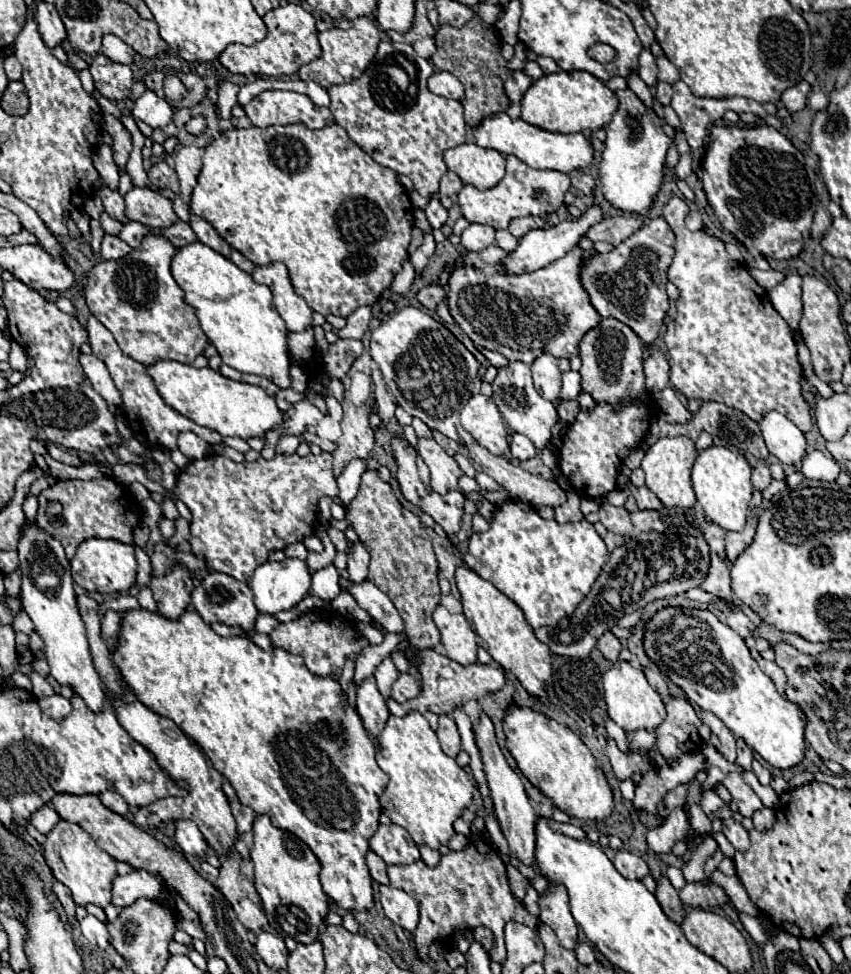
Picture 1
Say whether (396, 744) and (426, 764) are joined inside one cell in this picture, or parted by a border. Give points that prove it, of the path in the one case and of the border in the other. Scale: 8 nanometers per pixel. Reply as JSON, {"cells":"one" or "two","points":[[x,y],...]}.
{"cells":"one","points":[[408,750]]}

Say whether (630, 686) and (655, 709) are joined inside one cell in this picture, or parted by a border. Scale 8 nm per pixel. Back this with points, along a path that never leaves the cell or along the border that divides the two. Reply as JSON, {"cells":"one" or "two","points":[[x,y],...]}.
{"cells":"one","points":[[646,698]]}

